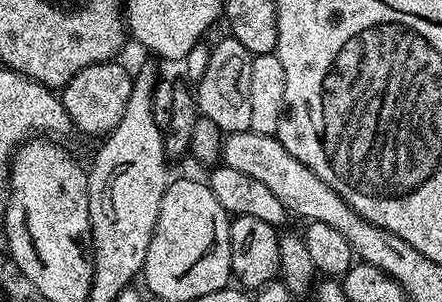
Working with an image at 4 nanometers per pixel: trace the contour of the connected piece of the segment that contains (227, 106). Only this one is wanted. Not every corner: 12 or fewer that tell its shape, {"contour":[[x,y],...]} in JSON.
{"contour":[[226,35],[196,85],[223,134],[250,128],[255,54]]}

